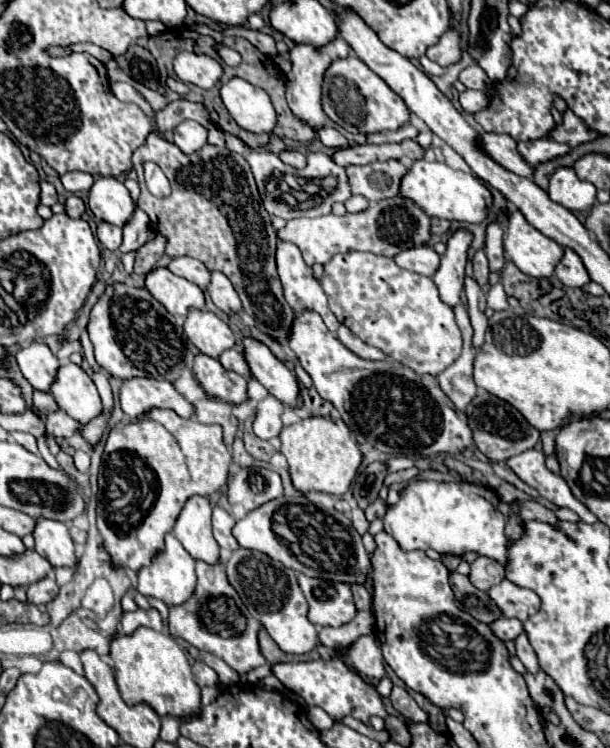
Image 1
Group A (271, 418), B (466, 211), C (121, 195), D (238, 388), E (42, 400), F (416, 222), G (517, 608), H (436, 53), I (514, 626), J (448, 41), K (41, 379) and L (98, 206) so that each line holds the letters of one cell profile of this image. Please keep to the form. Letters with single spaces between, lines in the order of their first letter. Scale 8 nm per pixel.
A
B
C L
D
E
F
G
H J
I
K

